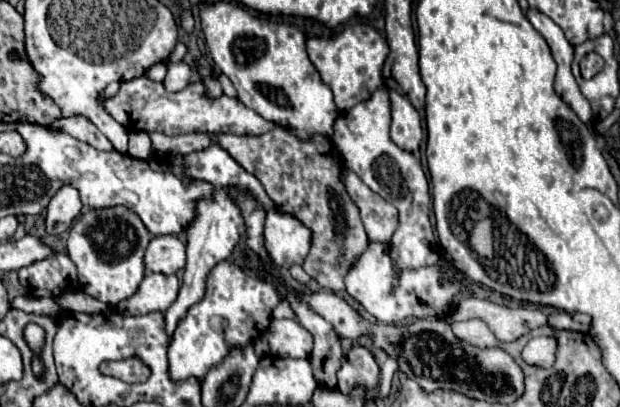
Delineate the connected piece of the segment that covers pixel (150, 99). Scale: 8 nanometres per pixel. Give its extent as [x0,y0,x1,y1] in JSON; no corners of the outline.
[101,77,275,135]

